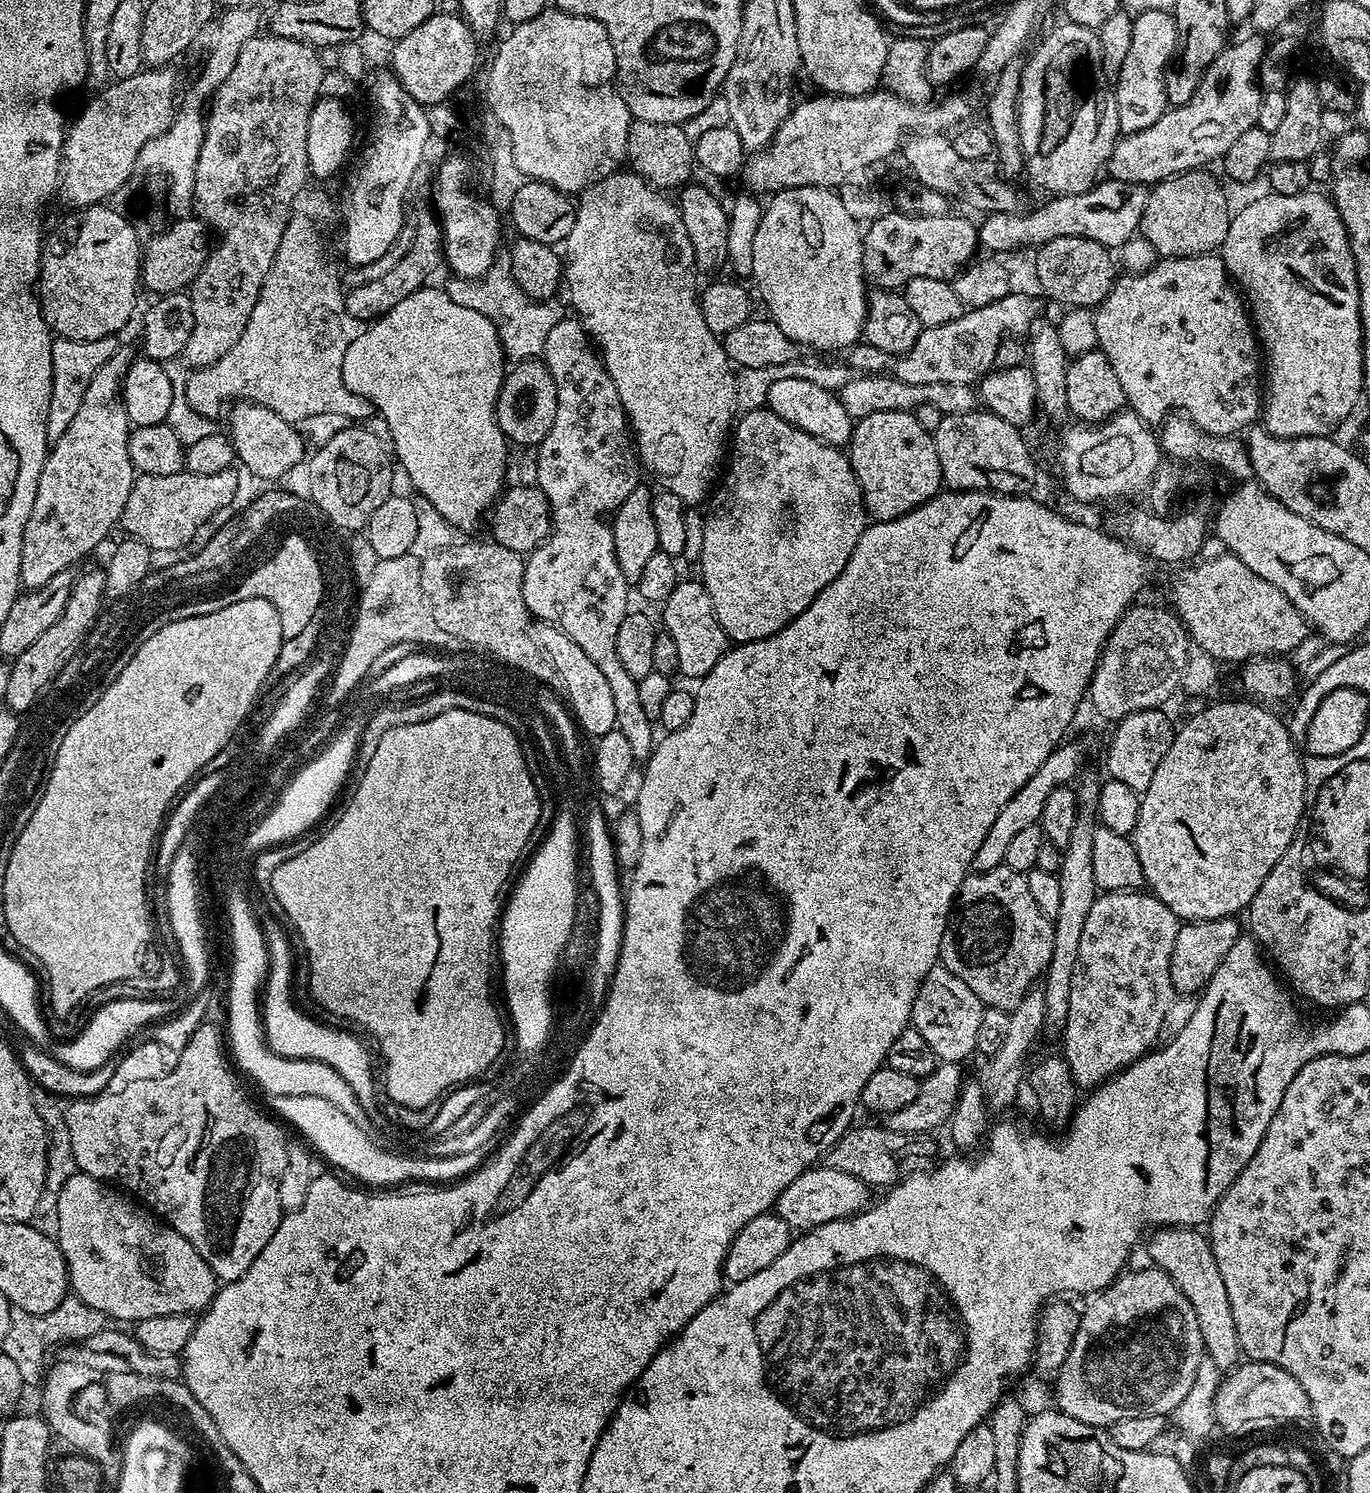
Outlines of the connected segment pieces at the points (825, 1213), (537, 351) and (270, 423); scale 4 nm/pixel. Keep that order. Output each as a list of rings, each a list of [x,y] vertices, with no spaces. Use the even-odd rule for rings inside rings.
[[[813,1166],[794,1178],[794,1182],[786,1186],[786,1190],[782,1190],[782,1194],[776,1199],[774,1212],[793,1230],[817,1228],[826,1222],[857,1216],[863,1212],[870,1204],[868,1192],[870,1193],[869,1185],[854,1178],[852,1174],[842,1174],[840,1170],[827,1166]]]
[[[489,274],[478,280],[453,279],[452,288],[447,289],[448,297],[458,306],[470,306],[470,310],[478,310],[496,328],[500,335],[500,345],[504,347],[504,355],[509,361],[535,360],[543,357],[546,337],[550,330],[565,319],[566,308],[559,304],[559,299],[553,298],[547,302],[532,300],[518,287],[500,288],[500,280],[496,274]]]
[[[236,402],[231,408],[226,434],[232,439],[237,461],[244,463],[258,479],[277,482],[291,467],[305,463],[306,441],[293,421],[284,420],[261,404]]]

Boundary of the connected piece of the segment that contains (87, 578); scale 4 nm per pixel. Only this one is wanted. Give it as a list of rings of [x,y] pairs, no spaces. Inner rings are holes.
[[[103,571],[84,572],[75,577],[72,589],[66,602],[66,610],[62,610],[62,618],[50,626],[29,646],[22,650],[11,661],[10,683],[6,689],[6,708],[9,712],[25,714],[36,704],[36,699],[47,693],[59,678],[60,671],[70,662],[83,647],[84,641],[90,634],[90,630],[96,625],[96,619],[100,616],[106,604],[104,587],[106,578]]]

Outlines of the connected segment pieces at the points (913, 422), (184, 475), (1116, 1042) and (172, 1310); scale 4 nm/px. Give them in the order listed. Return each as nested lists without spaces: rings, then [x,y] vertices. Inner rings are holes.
[[[886,410],[855,421],[851,448],[852,469],[864,495],[864,511],[873,521],[905,516],[941,491],[944,479],[932,433],[922,430],[913,413]]]
[[[232,468],[218,474],[194,474],[182,471],[178,474],[157,476],[137,475],[132,481],[130,498],[126,498],[122,528],[133,540],[141,540],[153,553],[172,552],[188,544],[203,524],[208,524],[223,508],[232,504],[240,480]]]
[[[1144,890],[1139,892],[1103,893],[1098,900],[1098,914],[1099,912],[1100,940],[1084,938],[1078,948],[1077,966],[1073,972],[1072,985],[1070,986],[1069,1014],[1062,1035],[1062,1043],[1064,1042],[1062,1055],[1065,1062],[1070,1066],[1072,1081],[1084,1090],[1095,1090],[1097,1086],[1104,1083],[1105,1080],[1109,1080],[1117,1072],[1129,1068],[1134,1061],[1139,1060],[1160,1040],[1162,1018],[1166,1015],[1166,1009],[1170,1006],[1170,1002],[1175,1000],[1178,995],[1170,982],[1170,954],[1174,954],[1174,938],[1178,938],[1178,930],[1181,926],[1181,921],[1177,920],[1176,915],[1156,896]]]
[[[77,1170],[54,1197],[54,1204],[54,1236],[66,1258],[68,1282],[74,1296],[86,1306],[93,1307],[113,1321],[135,1322],[158,1318],[158,1314],[200,1314],[216,1297],[218,1281],[202,1254],[198,1254],[182,1234],[169,1228],[119,1187]]]

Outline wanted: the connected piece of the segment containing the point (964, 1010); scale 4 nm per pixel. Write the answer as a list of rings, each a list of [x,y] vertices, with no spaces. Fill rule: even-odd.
[[[937,962],[926,974],[922,986],[912,1003],[911,1027],[926,1038],[930,1050],[934,1050],[937,1061],[964,1062],[968,1055],[976,1052],[978,1026],[982,1023],[982,1014],[986,1005],[954,974],[945,964]]]

